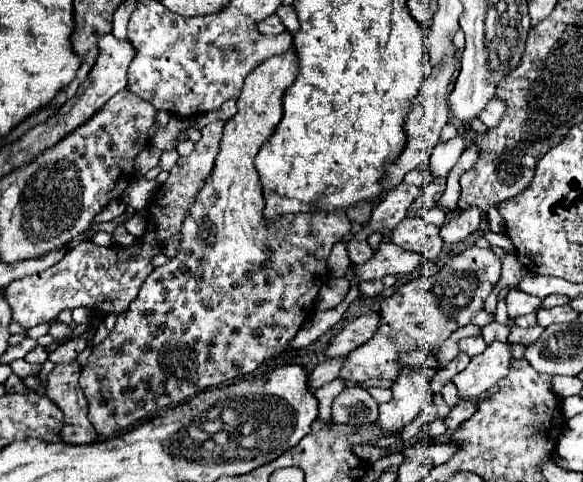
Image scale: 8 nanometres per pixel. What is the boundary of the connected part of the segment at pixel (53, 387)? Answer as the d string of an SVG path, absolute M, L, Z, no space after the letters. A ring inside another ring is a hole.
M78 362L58 364L48 374L46 396L54 400L64 412L64 428L60 438L70 444L90 444L98 438L94 426L88 420L88 402L78 386L82 368Z

